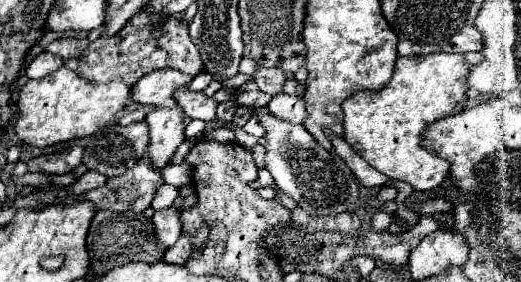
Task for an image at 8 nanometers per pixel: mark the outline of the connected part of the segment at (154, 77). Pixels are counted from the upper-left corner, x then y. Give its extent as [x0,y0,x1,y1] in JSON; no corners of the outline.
[132,69,192,107]

